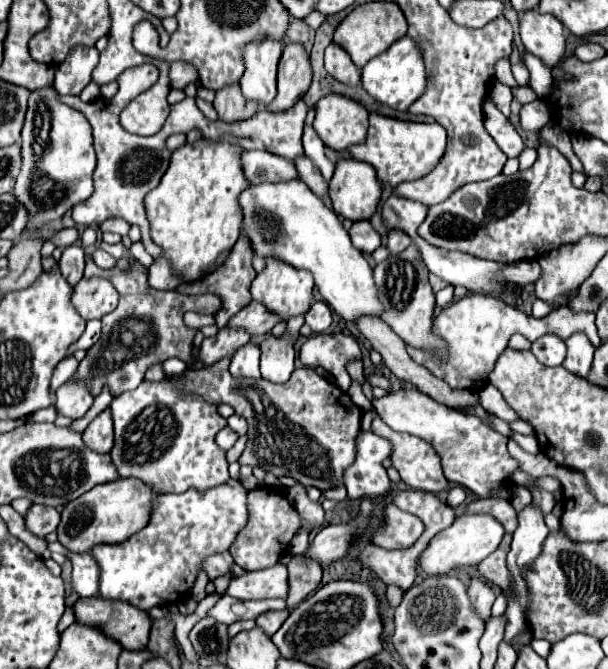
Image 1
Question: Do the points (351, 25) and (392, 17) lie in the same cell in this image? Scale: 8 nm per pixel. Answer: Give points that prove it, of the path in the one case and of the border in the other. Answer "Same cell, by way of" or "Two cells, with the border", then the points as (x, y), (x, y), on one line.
Same cell, by way of (391, 25)

